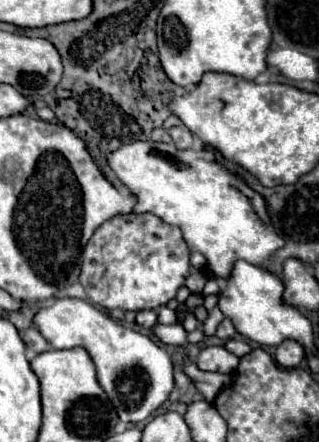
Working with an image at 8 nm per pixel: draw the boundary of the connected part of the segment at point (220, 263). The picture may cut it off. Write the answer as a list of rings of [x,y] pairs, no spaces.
[[[132,142],[112,152],[108,156],[108,162],[116,176],[128,186],[128,190],[136,194],[138,202],[134,206],[134,212],[152,212],[158,214],[164,222],[178,226],[190,252],[200,252],[206,256],[206,266],[214,278],[228,280],[238,260],[246,260],[254,266],[266,268],[266,260],[284,244],[284,240],[272,228],[264,198],[238,175],[228,172],[222,164],[218,164],[216,154],[210,148],[180,150],[174,148],[174,144]]]

